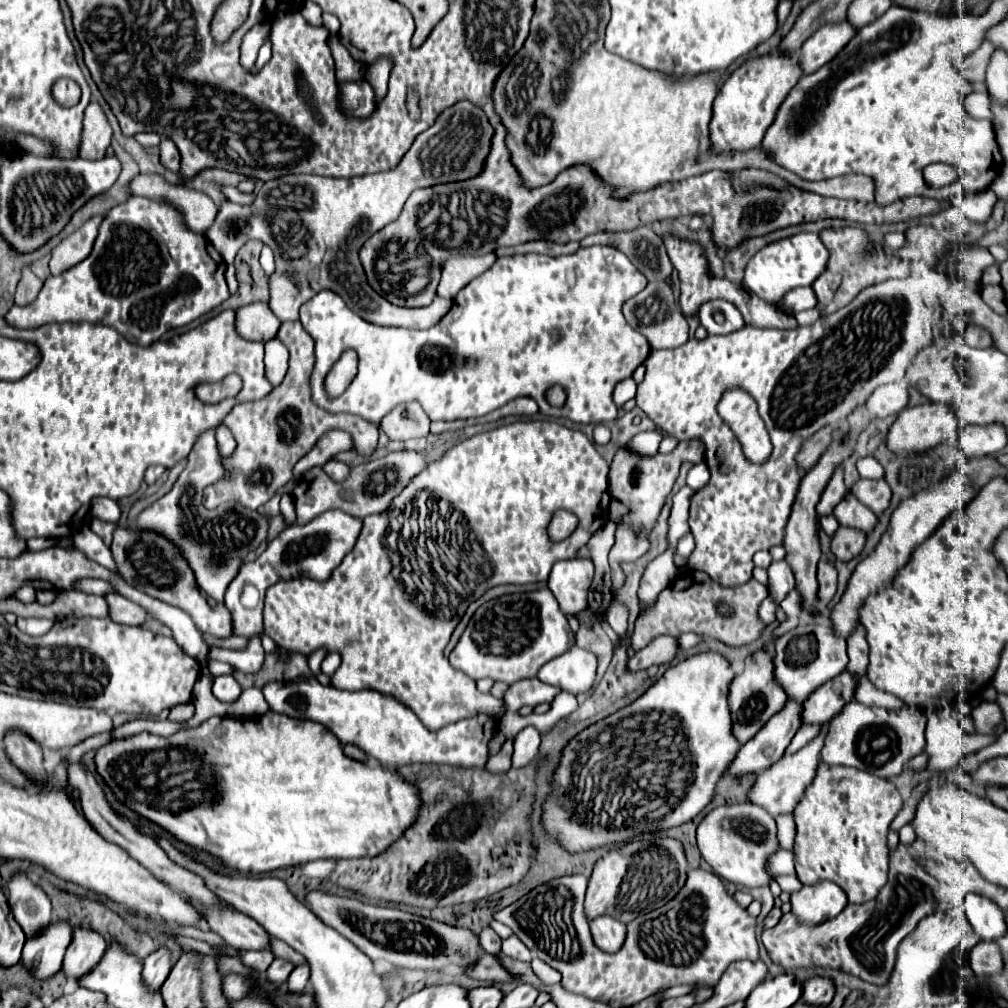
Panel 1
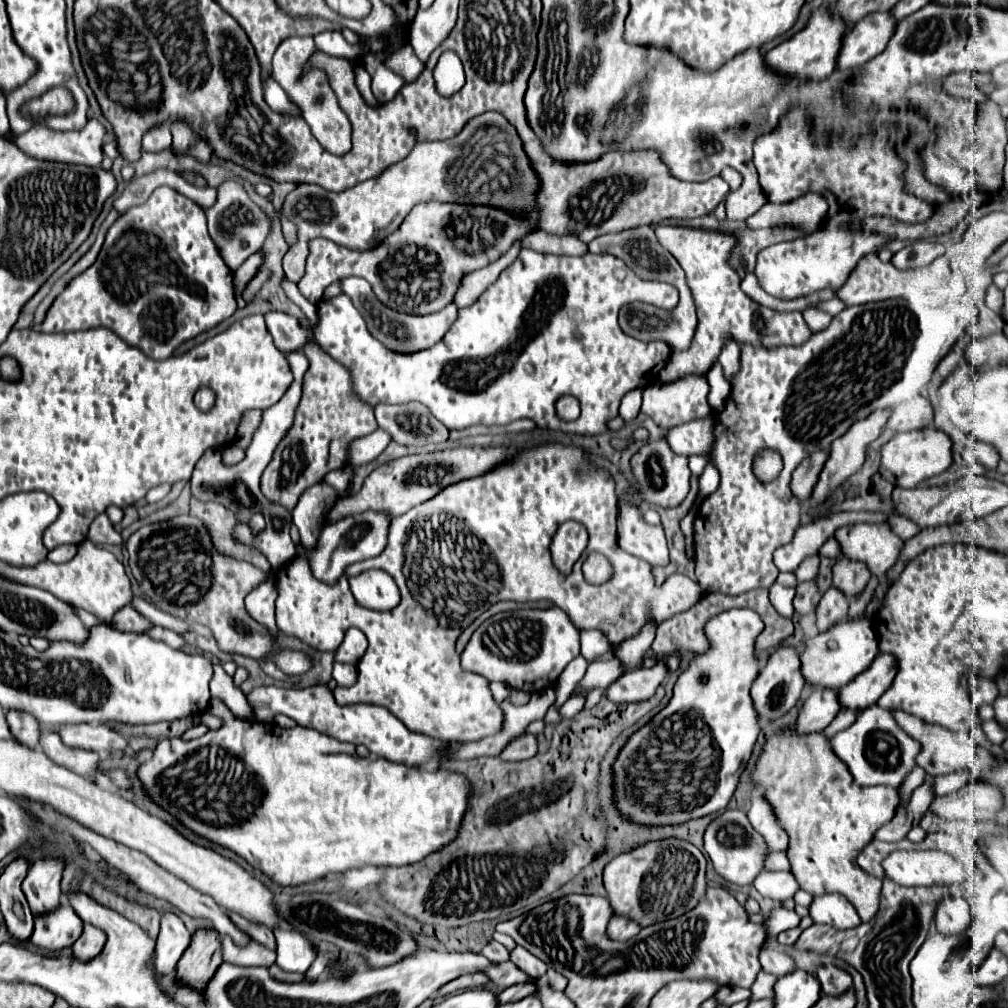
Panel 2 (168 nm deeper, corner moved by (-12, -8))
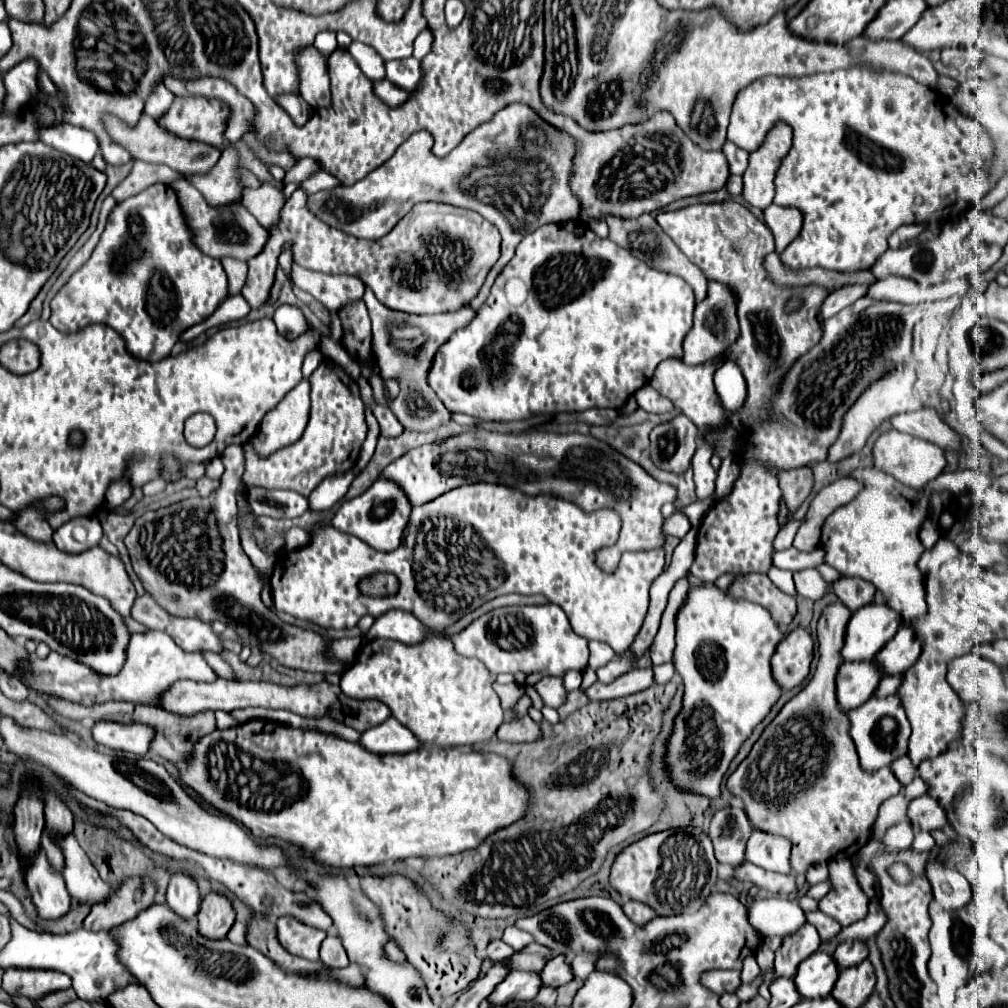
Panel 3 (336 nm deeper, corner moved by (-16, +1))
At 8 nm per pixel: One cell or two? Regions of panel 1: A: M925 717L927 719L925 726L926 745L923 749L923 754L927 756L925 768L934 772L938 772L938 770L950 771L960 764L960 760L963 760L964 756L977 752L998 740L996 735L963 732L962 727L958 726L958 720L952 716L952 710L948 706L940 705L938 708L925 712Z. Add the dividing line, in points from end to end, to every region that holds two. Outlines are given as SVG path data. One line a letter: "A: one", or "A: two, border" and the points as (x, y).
A: one

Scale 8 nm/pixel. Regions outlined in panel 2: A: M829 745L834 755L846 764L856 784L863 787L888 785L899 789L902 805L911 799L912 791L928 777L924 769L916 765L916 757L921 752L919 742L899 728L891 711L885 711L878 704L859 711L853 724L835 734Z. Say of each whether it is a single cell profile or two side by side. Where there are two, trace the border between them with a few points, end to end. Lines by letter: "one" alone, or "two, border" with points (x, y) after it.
A: two, border (917, 765), (905, 777), (900, 785), (900, 789)

